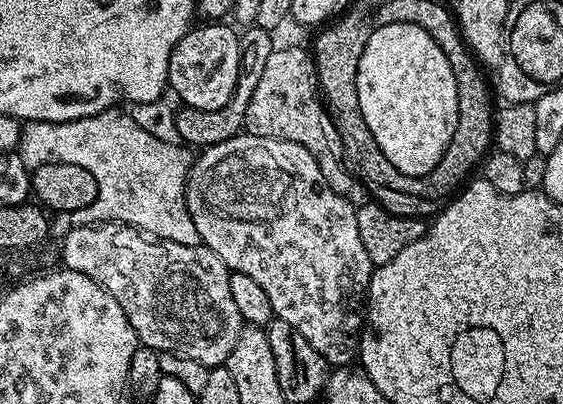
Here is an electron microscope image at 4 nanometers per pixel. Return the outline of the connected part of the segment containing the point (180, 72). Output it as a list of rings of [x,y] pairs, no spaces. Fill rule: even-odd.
[[[213,20],[209,26],[194,25],[175,44],[169,61],[168,88],[179,92],[182,103],[200,110],[223,108],[237,87],[241,71],[241,39],[232,25],[224,26],[221,20]]]

